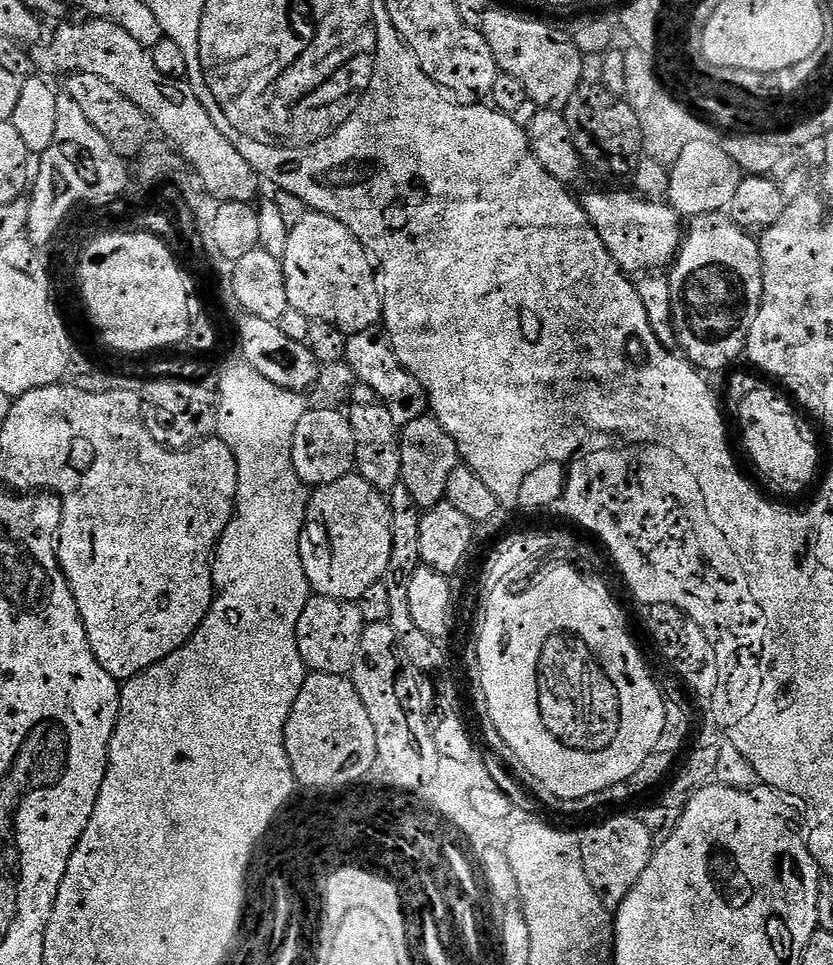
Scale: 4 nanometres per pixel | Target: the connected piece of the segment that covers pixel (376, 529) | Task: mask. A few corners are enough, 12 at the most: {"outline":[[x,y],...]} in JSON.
{"outline":[[357,472],[320,492],[336,548],[326,596],[356,602],[391,561],[383,491]]}

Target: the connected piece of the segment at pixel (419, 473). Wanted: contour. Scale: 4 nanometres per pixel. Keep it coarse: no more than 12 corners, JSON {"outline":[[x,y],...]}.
{"outline":[[435,415],[398,432],[400,480],[420,504],[439,505],[458,463]]}

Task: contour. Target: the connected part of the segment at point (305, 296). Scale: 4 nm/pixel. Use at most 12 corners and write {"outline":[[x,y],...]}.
{"outline":[[308,210],[282,259],[289,305],[347,326],[378,292],[368,249]]}

